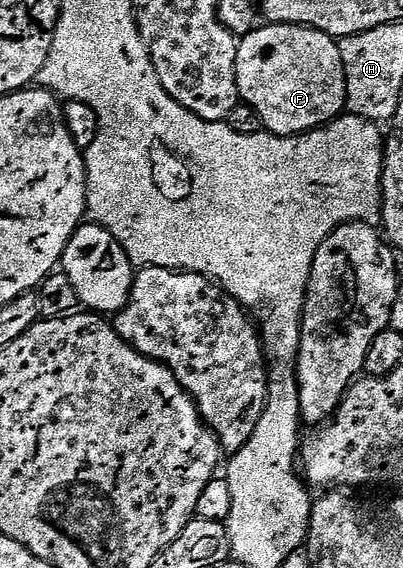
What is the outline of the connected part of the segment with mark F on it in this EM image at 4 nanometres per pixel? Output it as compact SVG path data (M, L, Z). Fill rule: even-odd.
M259 24L251 33L241 34L236 51L236 83L239 98L253 109L261 128L278 137L293 137L325 126L346 109L346 76L337 40L309 25Z

